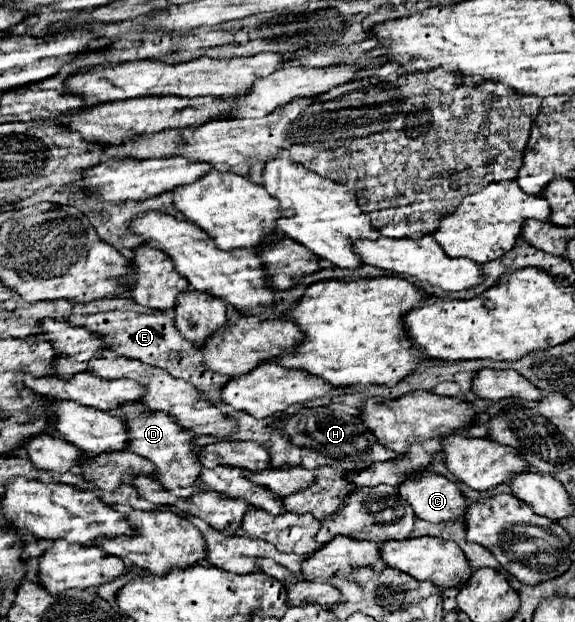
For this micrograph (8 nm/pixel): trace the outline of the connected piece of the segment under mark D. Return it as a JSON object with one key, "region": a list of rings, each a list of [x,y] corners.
{"region":[[[142,412],[138,416],[126,416],[126,426],[130,434],[128,450],[136,452],[138,456],[148,458],[156,464],[156,480],[172,494],[176,494],[180,500],[190,498],[194,492],[198,492],[198,478],[202,472],[202,464],[198,460],[198,446],[194,444],[196,434],[180,428],[180,424],[162,412]]]}

